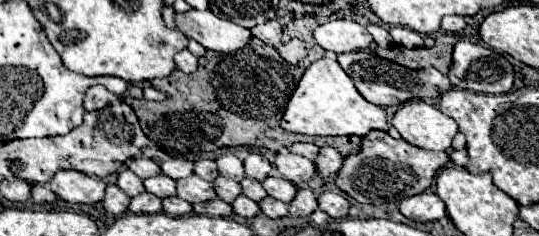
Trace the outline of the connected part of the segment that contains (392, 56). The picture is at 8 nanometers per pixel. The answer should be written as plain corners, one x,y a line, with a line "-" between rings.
442,33
436,37
434,47
418,47
408,49
393,44
388,48
377,47
376,53
383,59
394,61
398,65
404,65
408,69
426,69
436,67
440,73
448,73
452,63
452,49
458,41
458,35
454,33

